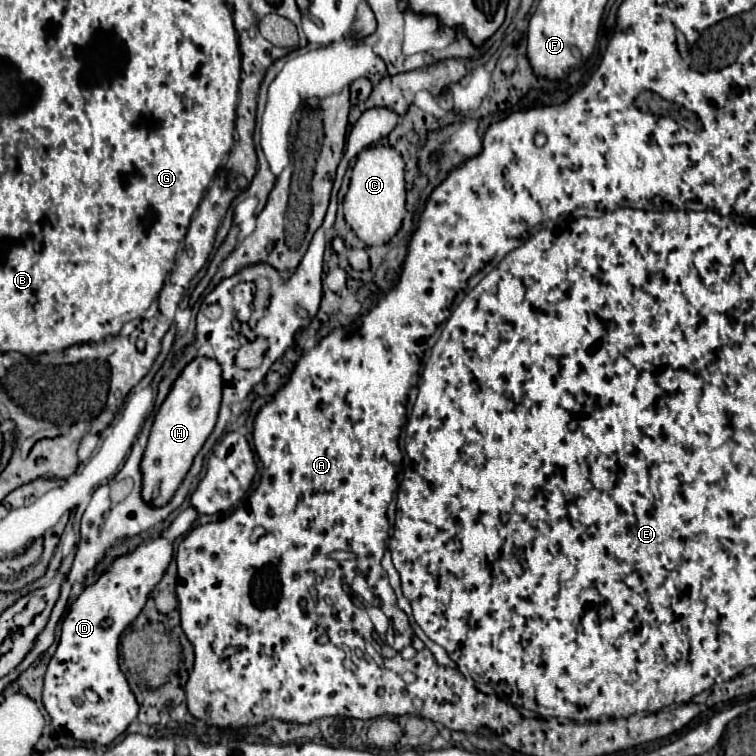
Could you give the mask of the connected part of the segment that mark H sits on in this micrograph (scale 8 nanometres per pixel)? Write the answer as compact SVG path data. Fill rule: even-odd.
M196 356L192 362L184 366L180 376L174 380L166 400L158 408L152 424L152 432L148 438L148 446L142 458L142 498L144 502L150 502L152 506L164 506L174 490L180 486L182 478L186 476L186 470L190 468L190 462L214 430L220 402L222 402L222 368L216 362L216 358ZM192 398L200 398L198 408L192 408Z

